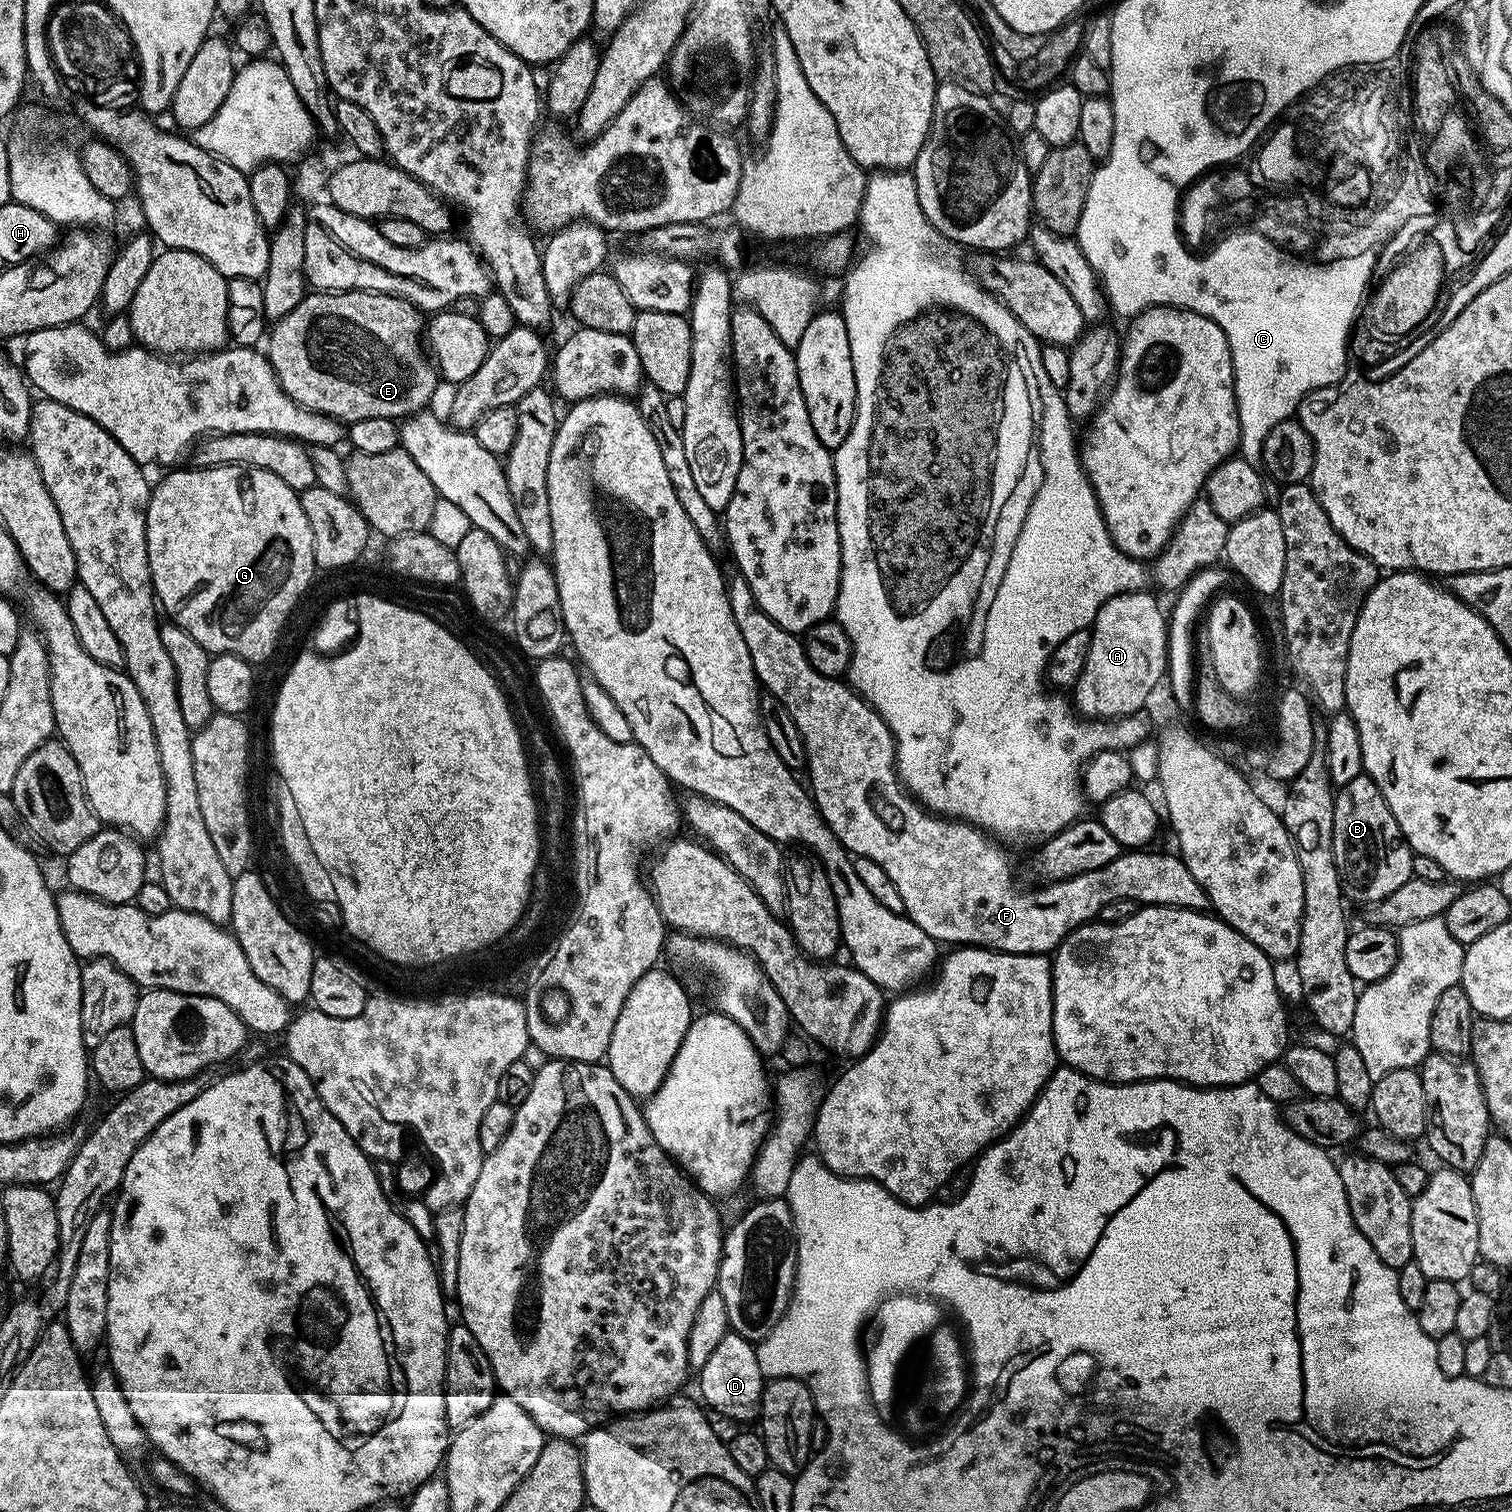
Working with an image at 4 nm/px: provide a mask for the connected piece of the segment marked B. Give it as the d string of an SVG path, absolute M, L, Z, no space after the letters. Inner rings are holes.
M1366 774L1353 776L1350 782L1346 782L1336 792L1336 805L1334 806L1334 862L1338 866L1338 874L1340 875L1340 885L1344 891L1345 901L1351 902L1352 900L1359 906L1371 906L1378 903L1379 900L1385 900L1390 894L1394 894L1394 890L1398 890L1398 886L1402 886L1402 882L1413 879L1412 875L1412 847L1409 846L1404 840L1402 830L1398 826L1398 822L1394 818L1394 814L1390 810L1390 806L1386 806L1386 798L1382 794L1382 790L1378 790L1378 786Z

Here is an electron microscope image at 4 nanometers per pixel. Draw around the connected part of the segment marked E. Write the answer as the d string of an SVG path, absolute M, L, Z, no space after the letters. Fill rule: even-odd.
M316 290L271 325L266 355L284 393L312 412L321 412L345 425L362 422L362 418L407 418L431 405L428 403L438 381L437 369L422 347L420 316L421 309L390 292Z

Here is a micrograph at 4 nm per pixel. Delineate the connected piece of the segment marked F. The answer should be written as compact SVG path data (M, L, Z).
M739 574L733 576L727 585L734 622L738 622L742 638L746 638L746 650L750 650L756 678L763 691L778 698L778 702L790 710L790 718L798 722L808 751L806 773L812 779L810 795L816 801L820 817L853 857L870 858L890 874L890 882L894 882L902 897L903 915L922 926L930 938L941 945L990 948L993 952L1035 956L1055 953L1061 940L1074 929L1095 921L1102 906L1110 902L1134 900L1140 906L1189 908L1195 912L1203 912L1209 907L1206 890L1198 886L1194 874L1190 874L1179 855L1166 856L1153 850L1128 850L1098 870L1083 872L1068 880L1053 880L1029 892L1019 888L1012 881L1012 860L1004 849L1007 847L975 824L935 815L913 799L902 787L896 771L896 741L884 719L843 679L818 674L806 658L801 637L782 630L782 626L775 624L765 612L750 606L753 598L746 578Z

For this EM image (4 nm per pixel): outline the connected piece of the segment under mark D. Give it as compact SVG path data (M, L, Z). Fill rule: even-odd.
M729 1330L722 1338L722 1342L718 1342L714 1354L710 1354L706 1366L698 1369L698 1376L700 1376L701 1396L699 1399L711 1411L726 1414L726 1418L734 1418L738 1422L755 1421L759 1417L766 1377L758 1366L758 1354L753 1341Z

